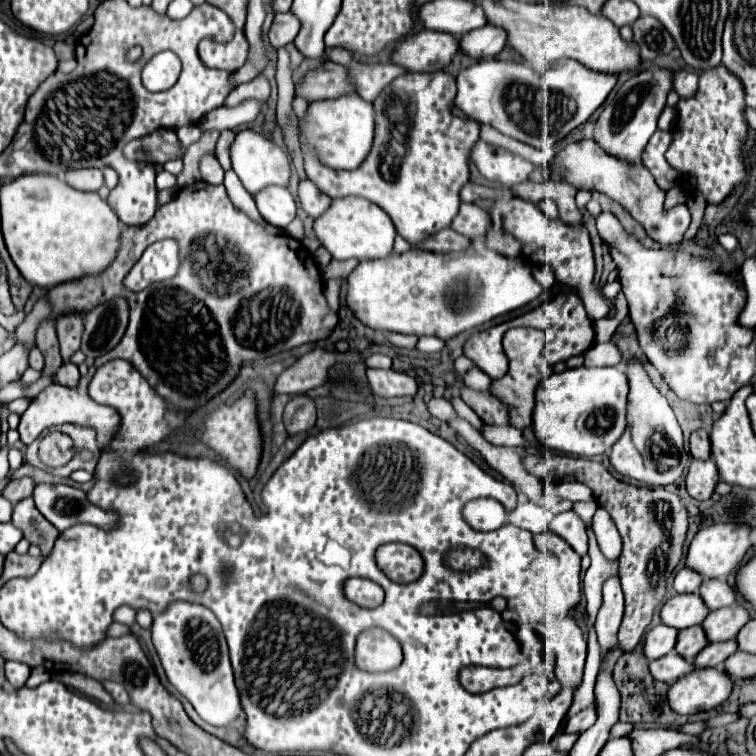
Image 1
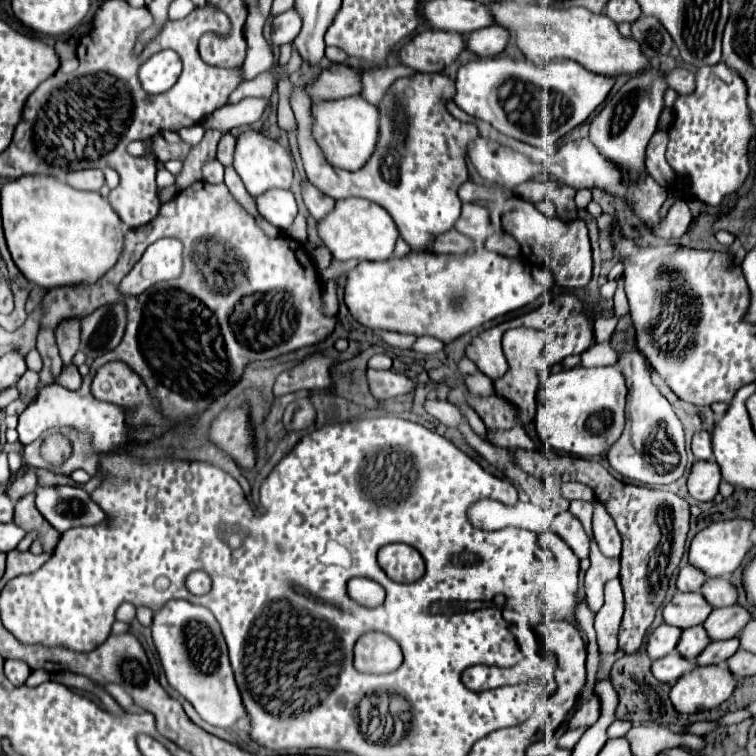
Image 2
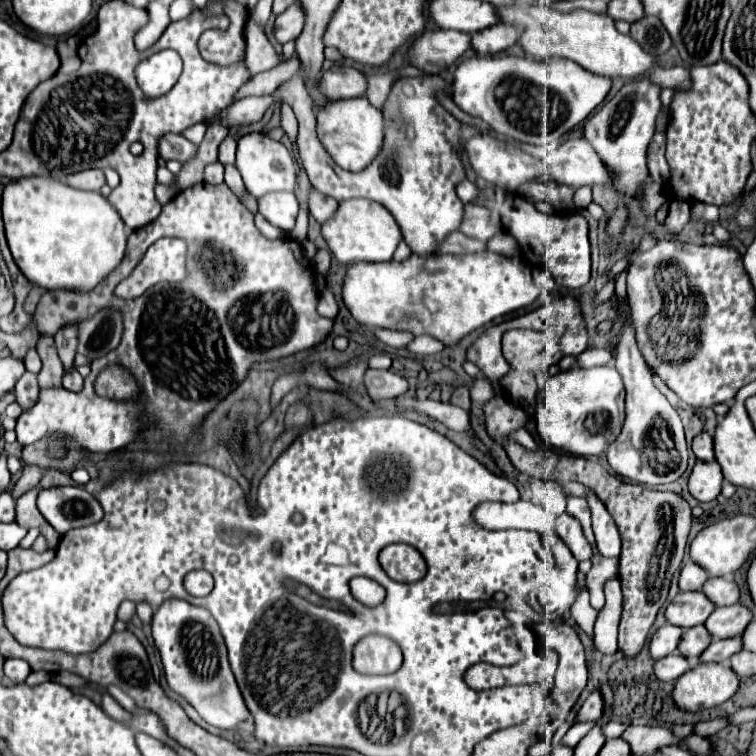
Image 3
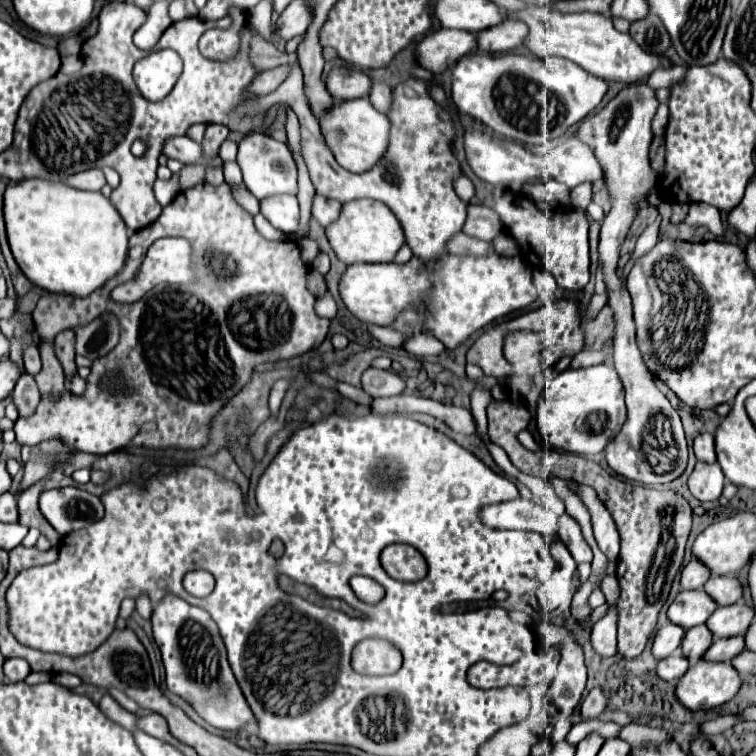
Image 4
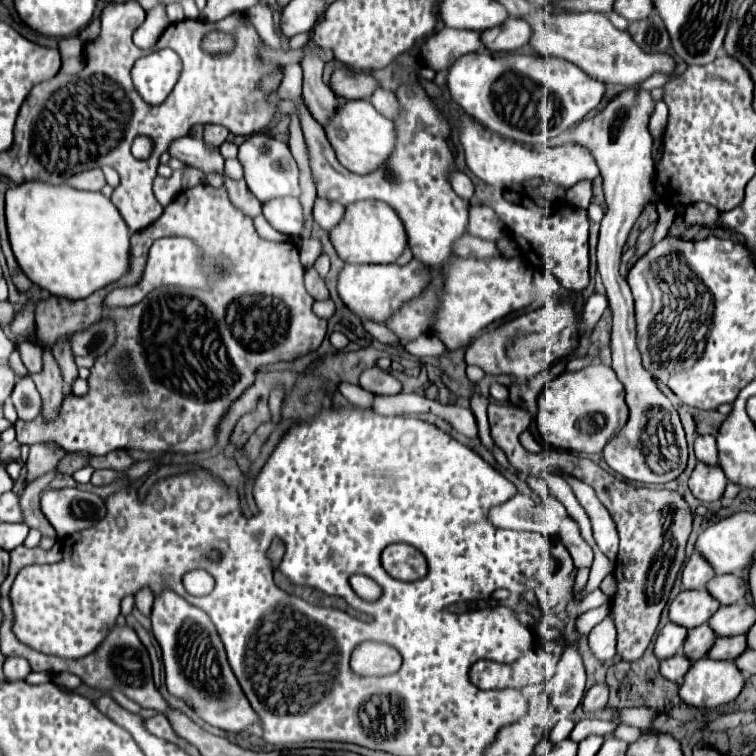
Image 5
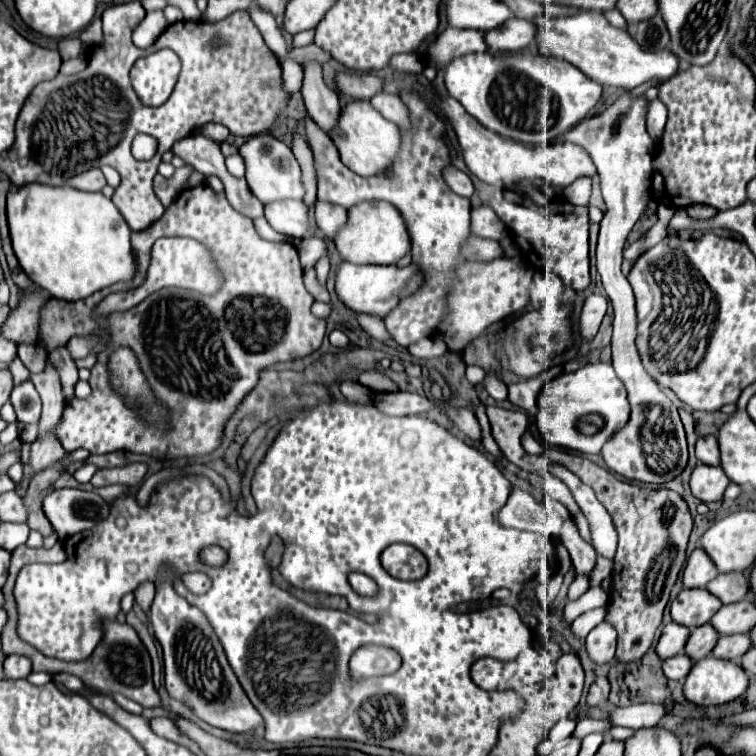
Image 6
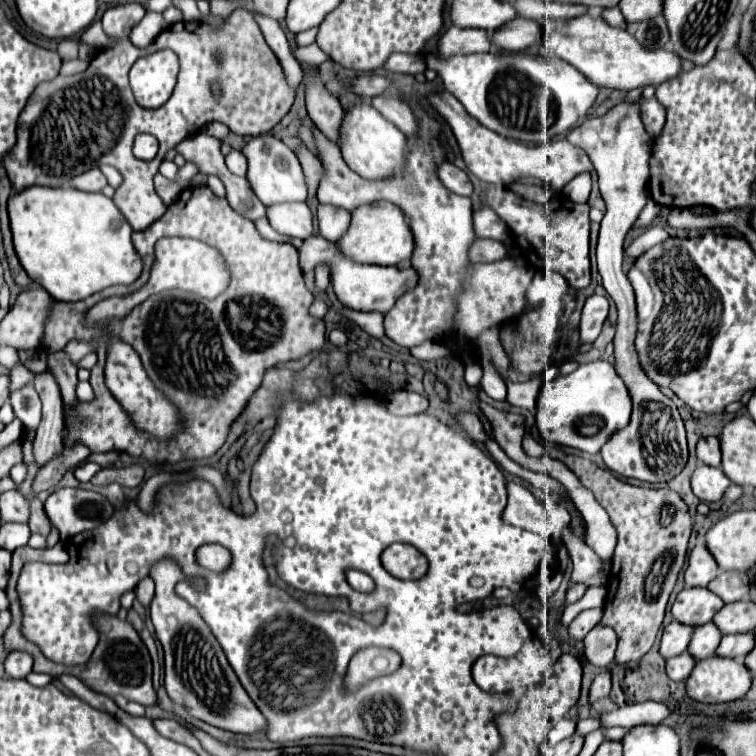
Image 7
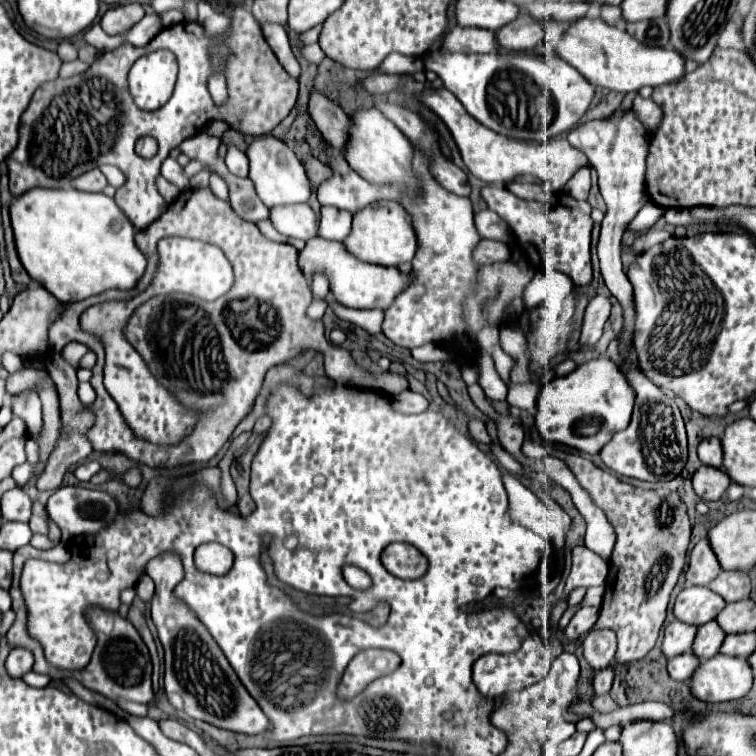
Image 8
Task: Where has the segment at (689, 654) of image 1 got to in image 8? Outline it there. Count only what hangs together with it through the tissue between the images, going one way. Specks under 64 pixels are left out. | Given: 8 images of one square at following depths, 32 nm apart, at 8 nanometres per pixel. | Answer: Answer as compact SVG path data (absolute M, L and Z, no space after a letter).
M712 620L712 622L708 622L708 624L698 628L698 634L696 634L692 650L704 662L706 658L712 658L712 656L720 654L724 638L726 638L726 632L722 632L718 622Z

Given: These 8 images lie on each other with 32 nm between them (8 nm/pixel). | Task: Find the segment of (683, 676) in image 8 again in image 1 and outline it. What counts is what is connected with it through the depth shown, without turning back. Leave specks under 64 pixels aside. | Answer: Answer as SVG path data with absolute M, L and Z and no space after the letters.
M670 652L668 656L650 662L652 676L666 684L674 684L680 676L684 676L692 670L694 670L694 666L690 662L686 662L684 658L680 658L680 654L676 654L676 652Z

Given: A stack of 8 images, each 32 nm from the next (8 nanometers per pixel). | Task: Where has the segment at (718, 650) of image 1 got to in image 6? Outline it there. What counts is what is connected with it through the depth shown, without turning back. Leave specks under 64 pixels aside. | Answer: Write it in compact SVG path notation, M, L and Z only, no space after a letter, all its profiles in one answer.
M734 634L734 636L720 636L714 656L716 658L726 658L726 660L740 660L748 650L752 648L750 634Z

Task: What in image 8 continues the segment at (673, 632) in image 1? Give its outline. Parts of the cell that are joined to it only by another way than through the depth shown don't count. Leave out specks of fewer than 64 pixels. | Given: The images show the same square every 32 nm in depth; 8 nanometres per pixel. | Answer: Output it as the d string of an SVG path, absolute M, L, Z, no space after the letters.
M674 620L672 624L668 624L664 630L664 644L662 644L664 654L668 658L674 658L684 652L690 652L696 632L698 632L696 626L680 622L680 620Z

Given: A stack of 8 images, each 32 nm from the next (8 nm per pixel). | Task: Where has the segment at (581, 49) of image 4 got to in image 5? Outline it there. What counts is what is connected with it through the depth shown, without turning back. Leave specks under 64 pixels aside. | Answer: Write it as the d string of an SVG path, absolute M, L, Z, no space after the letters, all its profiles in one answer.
M536 10L530 16L524 16L524 20L530 20L532 24L532 40L530 44L538 50L540 56L556 56L564 58L572 64L576 64L580 70L584 70L588 76L594 80L600 80L602 84L620 84L624 88L636 88L644 80L648 80L652 74L666 74L670 76L676 70L676 60L668 52L654 52L648 54L644 52L628 32L622 32L610 24L606 14L596 14L596 12L574 12L574 14L550 14L546 10Z

